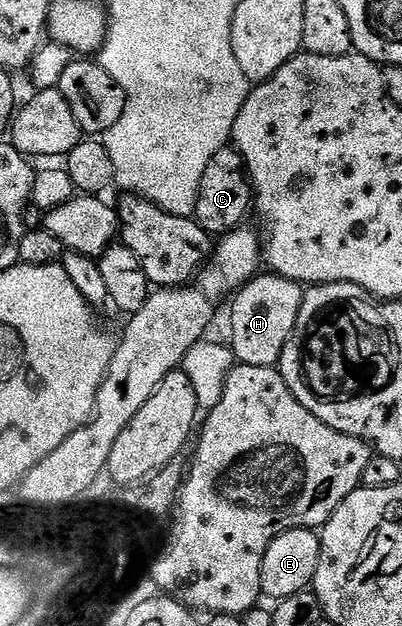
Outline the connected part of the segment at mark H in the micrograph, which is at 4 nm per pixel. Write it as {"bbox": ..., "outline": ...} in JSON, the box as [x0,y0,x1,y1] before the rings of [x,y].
{"bbox":[230,274,305,366],"outline":[[[257,274],[231,297],[232,340],[230,347],[235,359],[250,366],[279,365],[286,342],[298,322],[305,289],[297,280],[275,274]]]}

